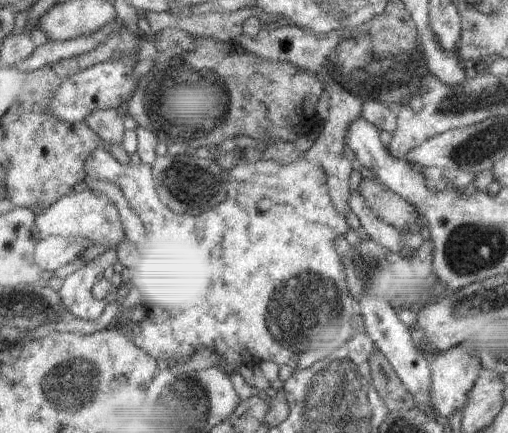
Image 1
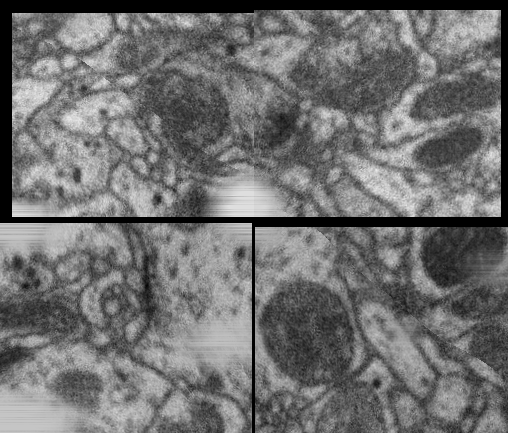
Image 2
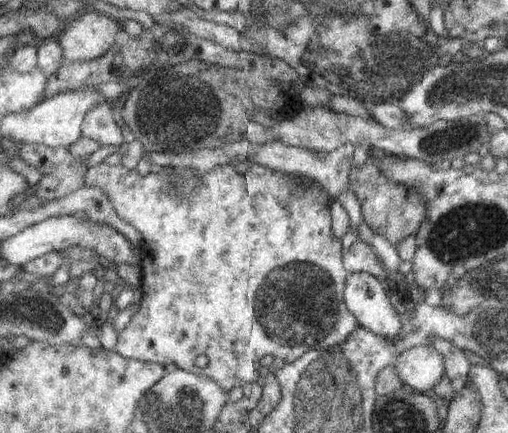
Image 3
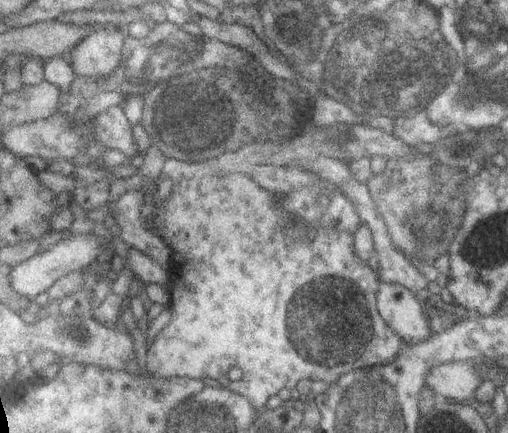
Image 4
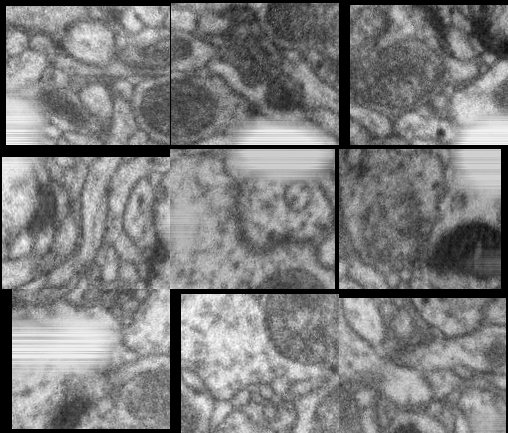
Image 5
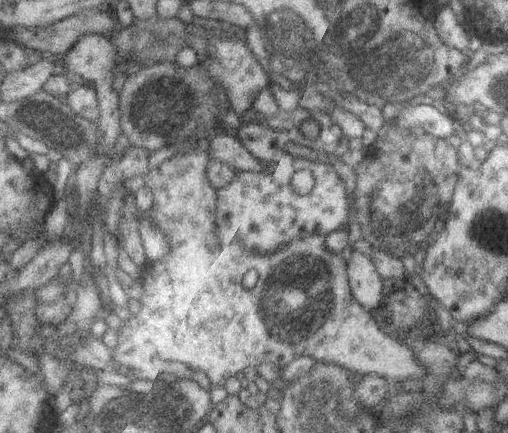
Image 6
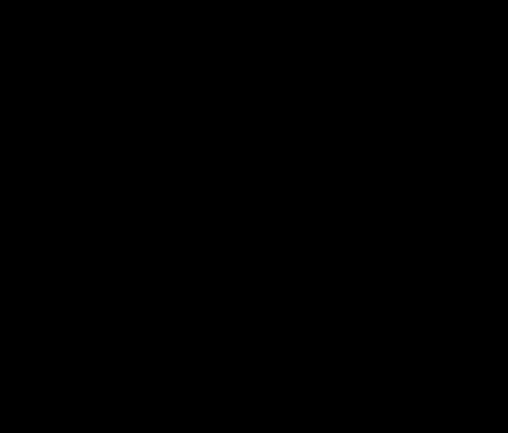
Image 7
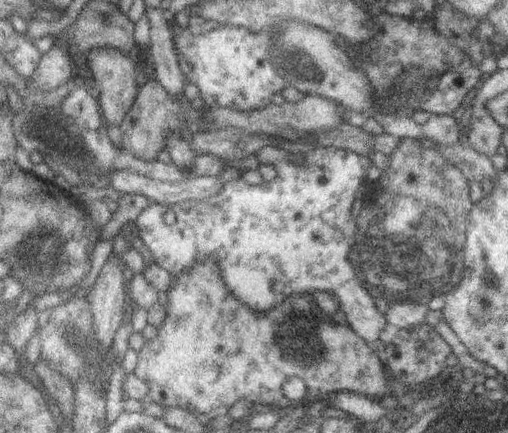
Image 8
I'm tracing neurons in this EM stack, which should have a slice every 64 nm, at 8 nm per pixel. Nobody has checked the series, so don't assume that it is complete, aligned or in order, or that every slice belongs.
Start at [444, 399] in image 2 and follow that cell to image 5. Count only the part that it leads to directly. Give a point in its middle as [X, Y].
[202, 318]

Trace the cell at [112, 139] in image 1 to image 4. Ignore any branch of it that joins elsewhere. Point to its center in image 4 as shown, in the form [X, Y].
[112, 128]

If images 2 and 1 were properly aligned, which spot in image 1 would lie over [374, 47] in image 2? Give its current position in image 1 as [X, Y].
[391, 43]

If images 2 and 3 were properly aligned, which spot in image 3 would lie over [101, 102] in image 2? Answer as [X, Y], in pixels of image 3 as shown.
[79, 100]

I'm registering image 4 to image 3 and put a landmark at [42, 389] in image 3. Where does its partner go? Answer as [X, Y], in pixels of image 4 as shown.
[82, 406]

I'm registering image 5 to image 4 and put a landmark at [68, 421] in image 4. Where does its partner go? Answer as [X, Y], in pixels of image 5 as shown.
[33, 379]

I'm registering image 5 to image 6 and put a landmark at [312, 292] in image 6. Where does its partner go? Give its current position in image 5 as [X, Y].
[321, 316]

